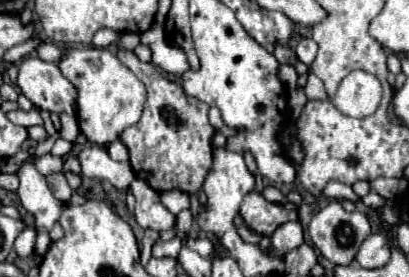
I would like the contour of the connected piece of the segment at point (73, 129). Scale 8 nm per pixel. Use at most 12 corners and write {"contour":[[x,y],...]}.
{"contour":[[61,114],[61,138],[75,142],[79,126],[75,116]]}

